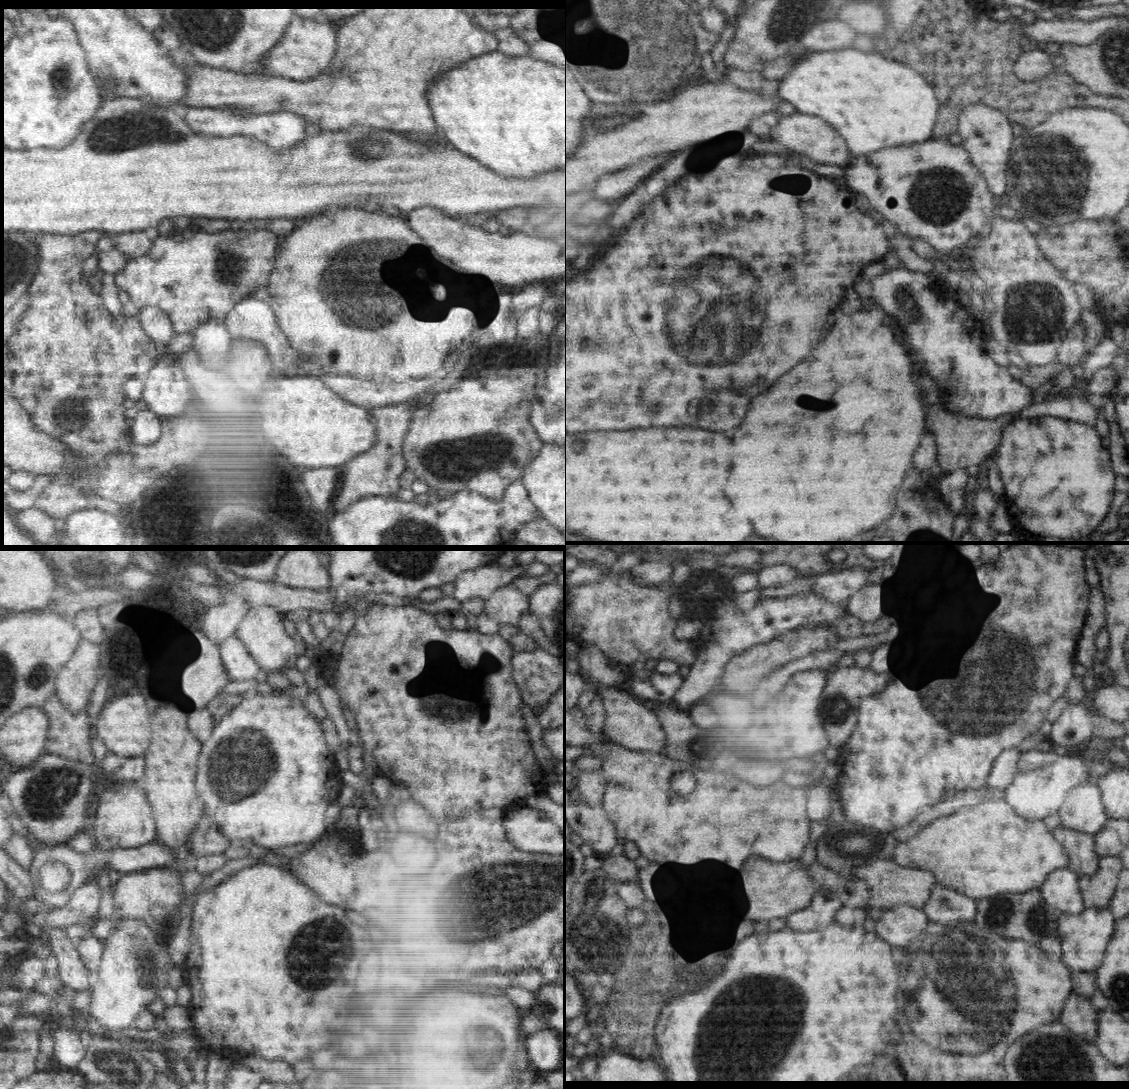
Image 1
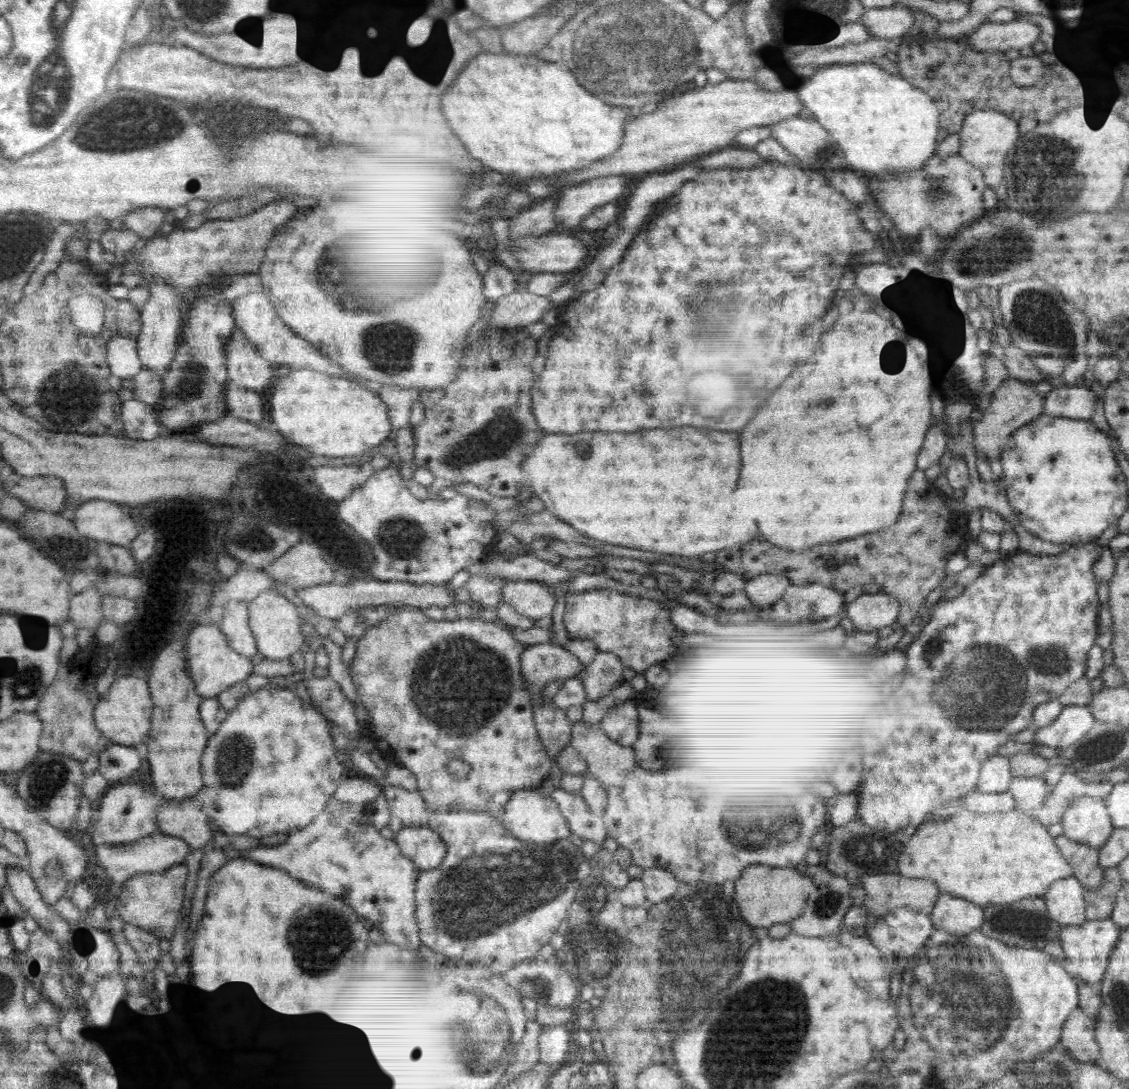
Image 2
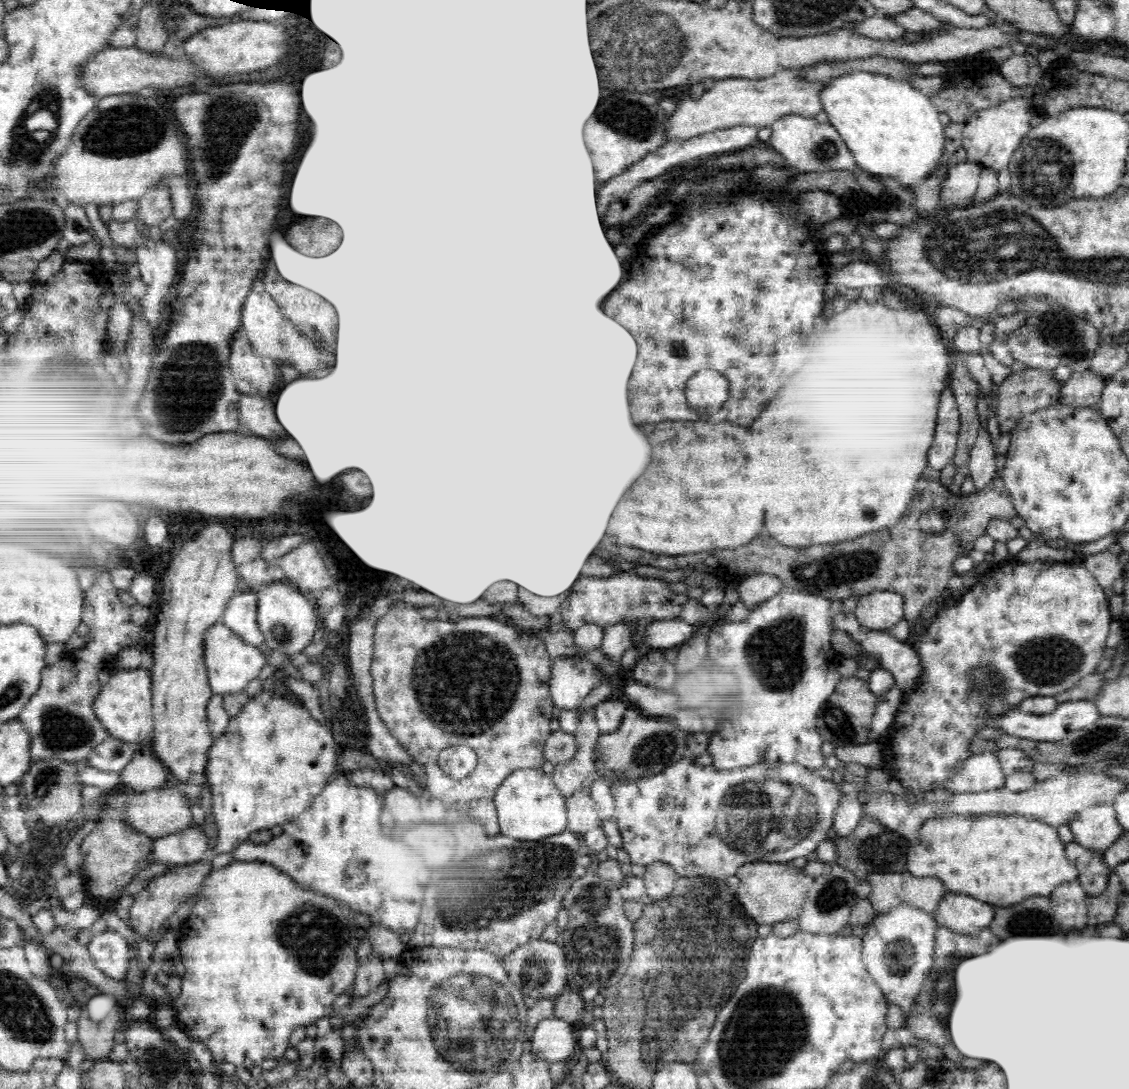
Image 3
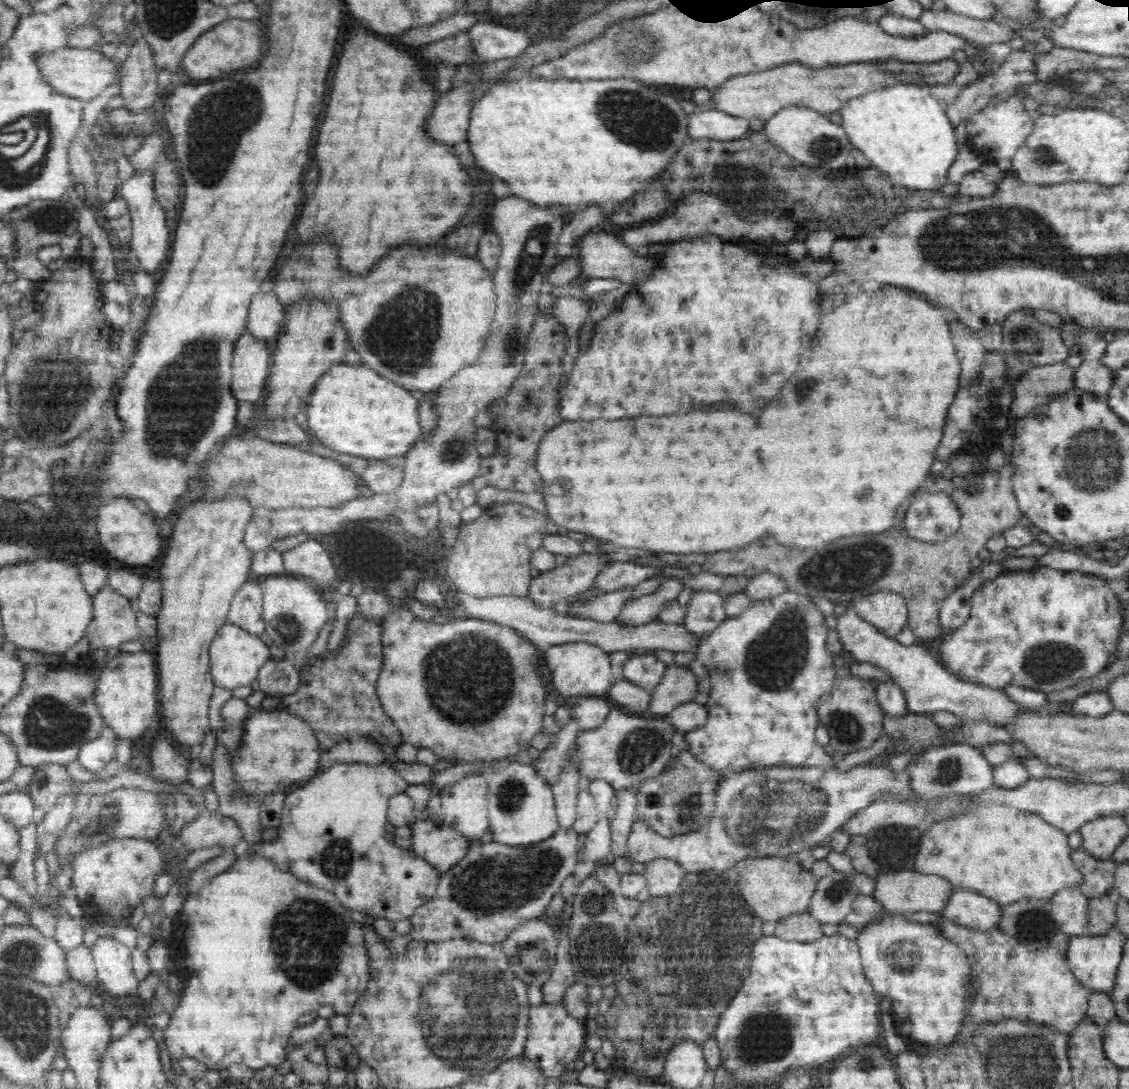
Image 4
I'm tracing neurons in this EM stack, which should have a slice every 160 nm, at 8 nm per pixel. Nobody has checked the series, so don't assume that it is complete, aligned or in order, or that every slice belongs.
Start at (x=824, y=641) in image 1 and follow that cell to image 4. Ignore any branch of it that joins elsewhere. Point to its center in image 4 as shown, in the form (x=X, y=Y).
(x=680, y=685)

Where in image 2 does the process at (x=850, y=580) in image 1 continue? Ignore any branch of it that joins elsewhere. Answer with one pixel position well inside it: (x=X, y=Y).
(x=800, y=605)

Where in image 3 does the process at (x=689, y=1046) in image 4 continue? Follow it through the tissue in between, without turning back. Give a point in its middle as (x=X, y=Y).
(x=676, y=1088)

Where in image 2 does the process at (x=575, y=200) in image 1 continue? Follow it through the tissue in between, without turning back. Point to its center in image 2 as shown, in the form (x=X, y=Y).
(x=540, y=220)

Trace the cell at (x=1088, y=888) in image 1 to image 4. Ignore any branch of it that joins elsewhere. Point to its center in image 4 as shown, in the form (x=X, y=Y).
(x=1102, y=913)

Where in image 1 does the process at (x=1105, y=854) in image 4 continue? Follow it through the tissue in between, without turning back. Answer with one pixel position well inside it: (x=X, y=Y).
(x=1083, y=810)

